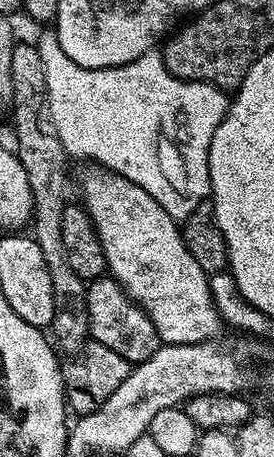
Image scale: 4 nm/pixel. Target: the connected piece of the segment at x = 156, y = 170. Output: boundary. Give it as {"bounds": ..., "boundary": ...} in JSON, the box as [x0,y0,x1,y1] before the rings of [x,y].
{"bounds":[46,50,228,222],"boundary":[[[151,50],[140,58],[136,58],[127,64],[112,66],[111,68],[81,68],[74,66],[70,68],[70,81],[65,84],[62,81],[62,68],[53,62],[46,65],[46,94],[50,101],[50,117],[56,126],[56,134],[60,134],[60,142],[64,146],[67,157],[87,156],[90,160],[99,160],[103,169],[117,172],[120,176],[127,176],[138,186],[148,190],[164,210],[173,216],[175,220],[182,222],[193,212],[197,204],[203,203],[211,195],[210,191],[210,147],[212,146],[212,134],[216,134],[216,126],[226,117],[228,107],[228,96],[223,89],[214,84],[207,84],[204,80],[182,80],[179,76],[173,76],[168,66],[162,61],[162,53],[158,50]]]}

